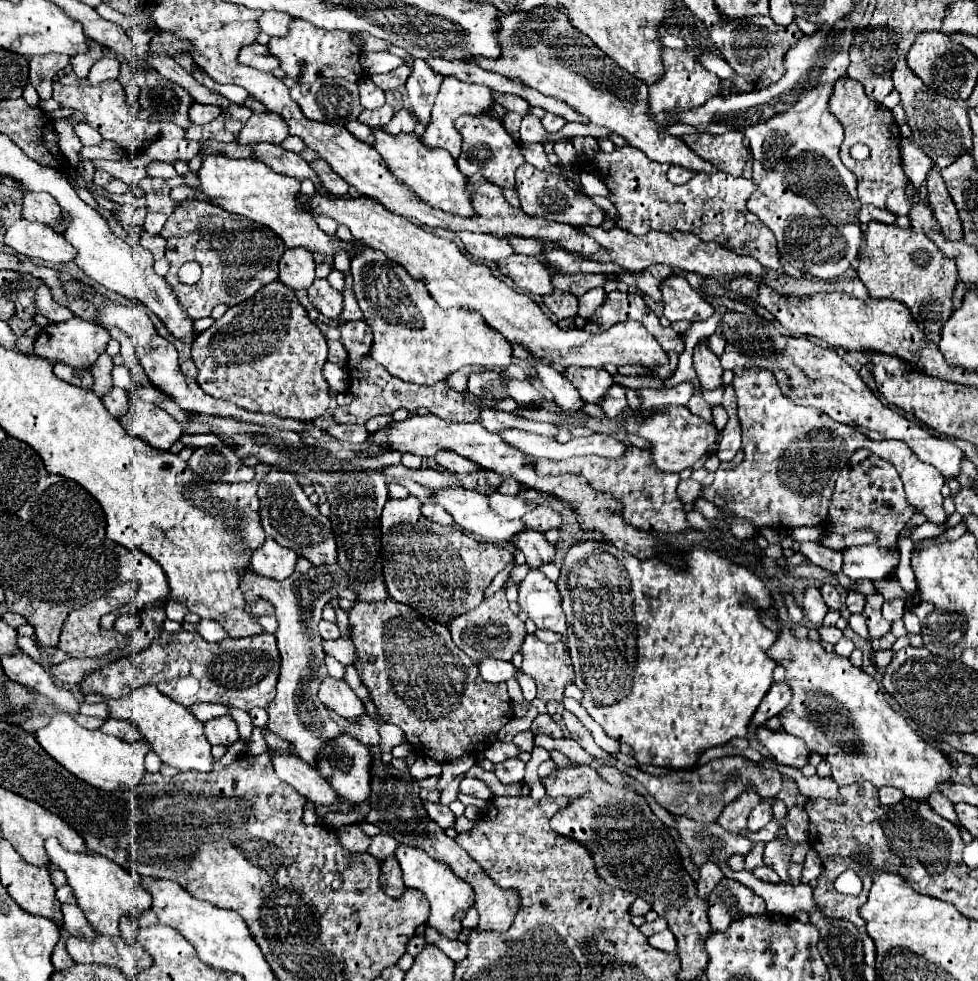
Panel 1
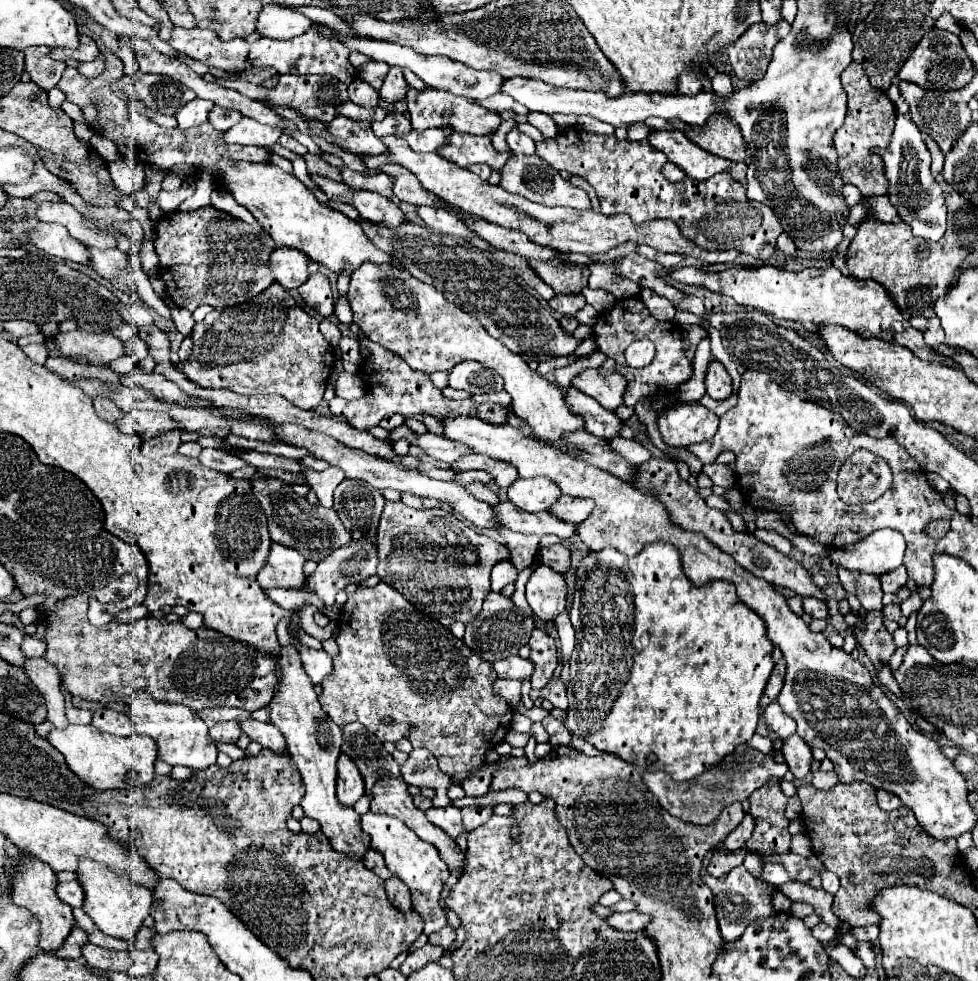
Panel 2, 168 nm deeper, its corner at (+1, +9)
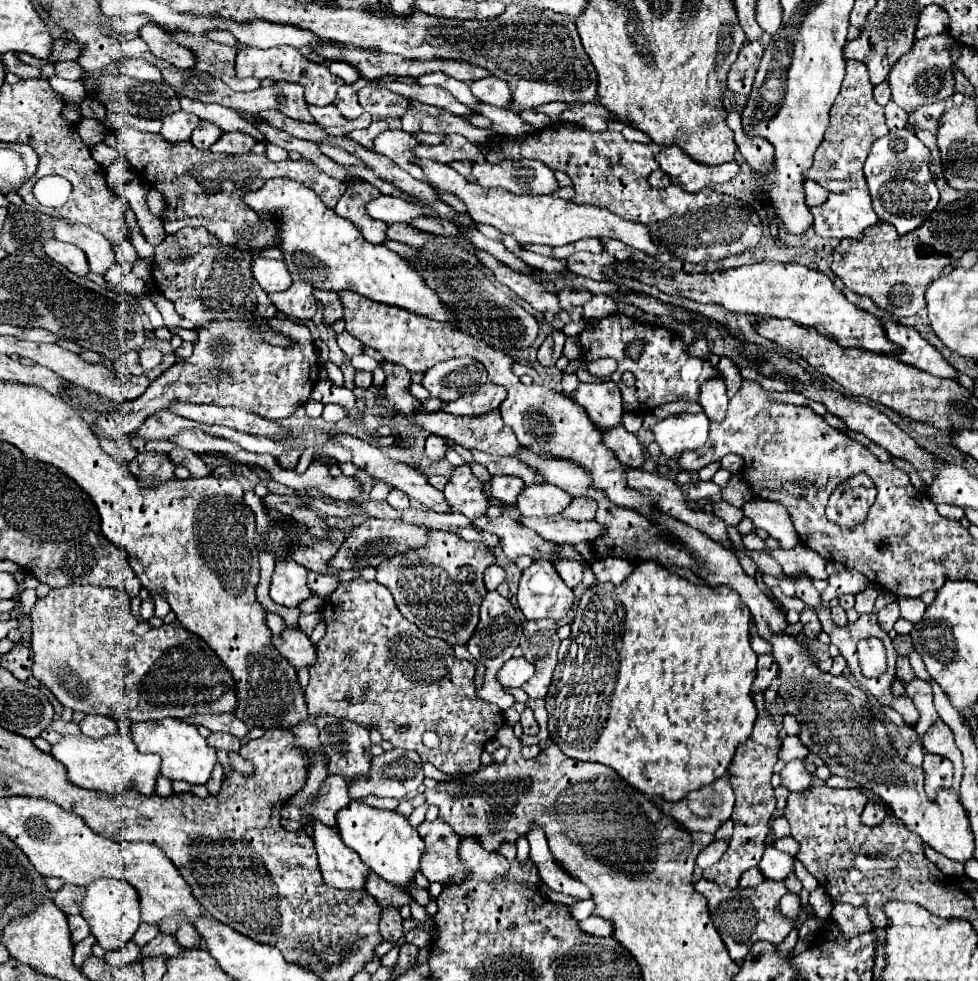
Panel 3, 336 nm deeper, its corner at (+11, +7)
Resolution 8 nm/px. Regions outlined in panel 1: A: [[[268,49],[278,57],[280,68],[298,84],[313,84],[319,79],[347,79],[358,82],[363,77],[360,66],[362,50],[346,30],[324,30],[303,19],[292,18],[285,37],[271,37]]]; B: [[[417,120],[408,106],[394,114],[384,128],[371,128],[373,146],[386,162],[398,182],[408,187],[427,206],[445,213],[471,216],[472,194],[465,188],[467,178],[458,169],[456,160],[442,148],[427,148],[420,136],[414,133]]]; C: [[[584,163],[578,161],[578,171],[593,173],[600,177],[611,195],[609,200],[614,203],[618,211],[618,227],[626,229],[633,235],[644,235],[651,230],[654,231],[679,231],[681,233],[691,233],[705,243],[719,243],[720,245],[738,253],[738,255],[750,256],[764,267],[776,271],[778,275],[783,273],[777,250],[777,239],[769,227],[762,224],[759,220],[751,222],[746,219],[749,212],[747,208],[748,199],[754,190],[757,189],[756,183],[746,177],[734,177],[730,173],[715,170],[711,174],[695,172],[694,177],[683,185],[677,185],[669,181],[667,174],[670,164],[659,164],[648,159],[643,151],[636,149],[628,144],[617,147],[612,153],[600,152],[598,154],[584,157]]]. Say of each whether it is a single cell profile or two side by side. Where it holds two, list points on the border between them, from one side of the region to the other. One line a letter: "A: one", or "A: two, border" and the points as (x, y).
A: one
B: two, border (383, 130), (390, 133), (412, 132)
C: one

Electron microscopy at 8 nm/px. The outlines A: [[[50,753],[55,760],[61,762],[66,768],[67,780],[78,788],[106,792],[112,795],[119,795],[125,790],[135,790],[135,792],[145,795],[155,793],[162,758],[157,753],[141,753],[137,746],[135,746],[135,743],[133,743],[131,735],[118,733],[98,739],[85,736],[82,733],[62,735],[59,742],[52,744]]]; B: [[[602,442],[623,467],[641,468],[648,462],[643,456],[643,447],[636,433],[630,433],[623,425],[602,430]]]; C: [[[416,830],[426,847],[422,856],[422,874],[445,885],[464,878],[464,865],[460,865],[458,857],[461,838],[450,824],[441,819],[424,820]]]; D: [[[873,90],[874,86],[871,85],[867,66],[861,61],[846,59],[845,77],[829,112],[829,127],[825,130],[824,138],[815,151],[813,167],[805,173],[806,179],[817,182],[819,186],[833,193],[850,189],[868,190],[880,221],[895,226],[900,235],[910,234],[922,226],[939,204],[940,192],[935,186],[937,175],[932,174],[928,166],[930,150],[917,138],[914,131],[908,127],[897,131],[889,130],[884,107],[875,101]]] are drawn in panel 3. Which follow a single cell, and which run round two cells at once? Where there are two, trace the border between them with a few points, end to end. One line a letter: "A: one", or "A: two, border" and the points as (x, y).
A: one
B: one
C: one
D: two, border (889, 131), (872, 143), (865, 158), (862, 169), (868, 189)

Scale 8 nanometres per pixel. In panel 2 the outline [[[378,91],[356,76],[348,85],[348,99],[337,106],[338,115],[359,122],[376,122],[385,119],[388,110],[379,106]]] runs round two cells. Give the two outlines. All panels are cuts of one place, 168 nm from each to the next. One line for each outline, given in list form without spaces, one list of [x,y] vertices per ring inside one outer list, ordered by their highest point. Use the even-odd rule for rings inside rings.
[[[358,76],[354,77],[353,82],[348,85],[348,99],[357,106],[365,108],[373,108],[380,104],[378,91]]]
[[[347,99],[346,102],[337,106],[337,112],[338,115],[350,118],[350,120],[372,123],[385,119],[388,110],[379,105],[373,108],[357,106],[357,104]]]

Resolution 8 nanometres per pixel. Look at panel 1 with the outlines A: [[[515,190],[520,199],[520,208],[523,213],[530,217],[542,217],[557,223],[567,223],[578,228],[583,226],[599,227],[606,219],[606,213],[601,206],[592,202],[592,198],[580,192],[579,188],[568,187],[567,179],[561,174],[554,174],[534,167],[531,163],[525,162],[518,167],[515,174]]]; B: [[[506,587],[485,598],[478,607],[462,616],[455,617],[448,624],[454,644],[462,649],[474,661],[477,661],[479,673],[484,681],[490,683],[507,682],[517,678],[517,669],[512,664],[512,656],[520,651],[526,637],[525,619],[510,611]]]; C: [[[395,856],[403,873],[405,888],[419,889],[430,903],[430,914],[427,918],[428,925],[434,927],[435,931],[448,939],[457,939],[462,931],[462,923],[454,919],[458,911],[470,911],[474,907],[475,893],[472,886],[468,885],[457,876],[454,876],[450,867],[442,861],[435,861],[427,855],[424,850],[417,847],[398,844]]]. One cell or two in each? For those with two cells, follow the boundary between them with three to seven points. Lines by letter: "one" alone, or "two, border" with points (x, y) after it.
A: one
B: two, border (477, 662), (484, 656), (493, 656), (509, 662)
C: one

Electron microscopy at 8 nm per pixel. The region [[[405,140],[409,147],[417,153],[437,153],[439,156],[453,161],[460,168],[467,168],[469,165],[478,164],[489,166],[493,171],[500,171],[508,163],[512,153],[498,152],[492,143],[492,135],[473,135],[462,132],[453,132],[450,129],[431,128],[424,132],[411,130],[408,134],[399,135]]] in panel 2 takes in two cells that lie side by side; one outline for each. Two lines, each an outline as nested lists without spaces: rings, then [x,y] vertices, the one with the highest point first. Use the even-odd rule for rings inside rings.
[[[431,128],[424,132],[411,130],[408,134],[400,134],[400,138],[405,140],[409,147],[417,153],[437,153],[437,148],[445,145],[451,134],[450,129]]]
[[[454,132],[445,145],[437,148],[437,154],[460,168],[478,164],[489,166],[493,171],[500,171],[508,163],[512,153],[498,152],[492,143],[492,135],[473,135]]]

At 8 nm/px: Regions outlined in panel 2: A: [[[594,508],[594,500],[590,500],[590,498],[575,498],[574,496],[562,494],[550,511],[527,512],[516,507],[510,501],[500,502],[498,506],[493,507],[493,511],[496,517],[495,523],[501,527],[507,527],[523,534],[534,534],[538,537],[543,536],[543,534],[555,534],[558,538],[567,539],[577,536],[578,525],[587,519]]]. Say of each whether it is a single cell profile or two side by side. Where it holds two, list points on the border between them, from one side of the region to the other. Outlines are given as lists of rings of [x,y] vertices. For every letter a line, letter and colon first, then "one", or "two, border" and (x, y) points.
A: two, border (550, 510), (561, 519), (577, 525)

